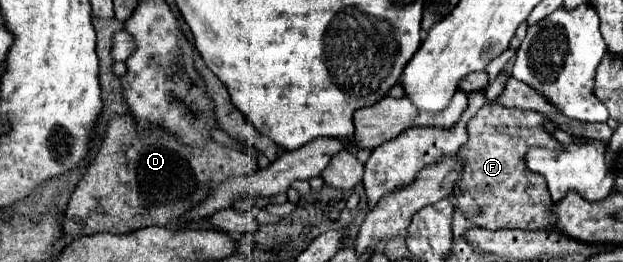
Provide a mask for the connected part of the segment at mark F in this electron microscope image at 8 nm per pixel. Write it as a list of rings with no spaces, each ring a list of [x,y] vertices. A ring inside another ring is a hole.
[[[499,101],[485,103],[475,113],[475,117],[471,117],[471,121],[467,123],[469,141],[459,151],[459,163],[463,165],[463,173],[455,185],[453,199],[451,199],[455,207],[459,207],[461,211],[467,211],[467,219],[471,219],[471,223],[491,231],[516,228],[555,229],[555,215],[551,211],[553,201],[551,201],[551,195],[547,195],[547,185],[543,175],[535,175],[533,171],[527,171],[527,167],[523,167],[523,155],[527,153],[527,147],[563,147],[551,133],[545,131],[543,123],[545,123],[545,117],[541,113],[529,111],[529,109],[505,107]]]

